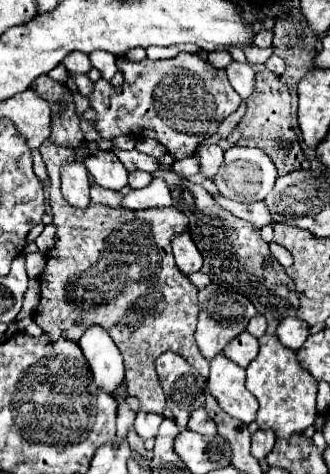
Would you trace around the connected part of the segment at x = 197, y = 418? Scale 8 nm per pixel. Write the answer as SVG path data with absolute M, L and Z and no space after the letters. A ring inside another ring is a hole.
M196 409L190 415L188 429L196 431L196 433L202 433L202 435L214 435L216 433L216 425L214 425L214 421L208 417L208 413L204 409Z

